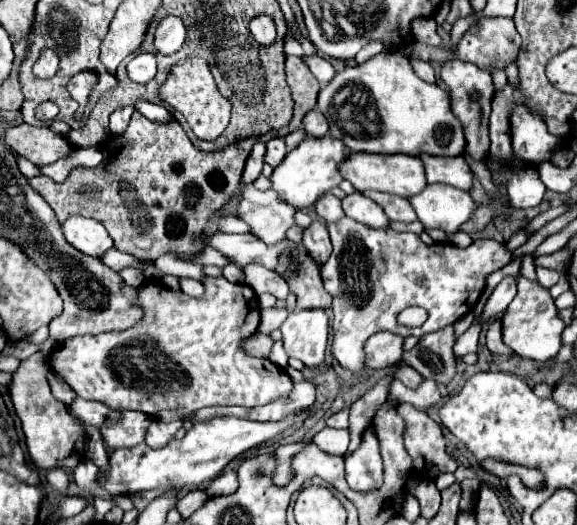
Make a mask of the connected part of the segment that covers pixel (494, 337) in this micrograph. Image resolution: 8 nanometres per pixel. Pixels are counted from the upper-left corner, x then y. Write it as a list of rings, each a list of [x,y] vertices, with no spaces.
[[[493,321],[489,331],[487,331],[487,347],[491,353],[511,353],[509,347],[505,347],[503,339],[501,339],[501,321]]]

